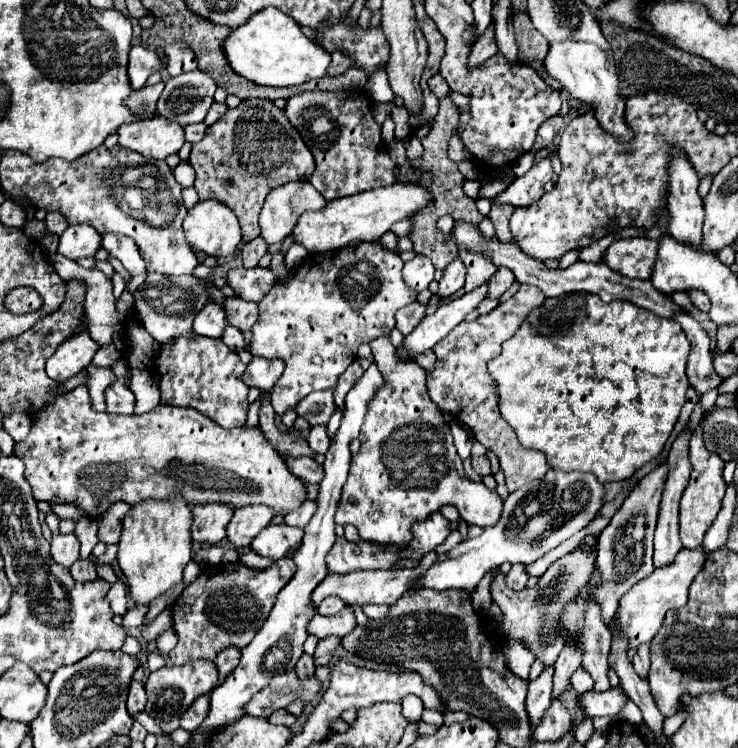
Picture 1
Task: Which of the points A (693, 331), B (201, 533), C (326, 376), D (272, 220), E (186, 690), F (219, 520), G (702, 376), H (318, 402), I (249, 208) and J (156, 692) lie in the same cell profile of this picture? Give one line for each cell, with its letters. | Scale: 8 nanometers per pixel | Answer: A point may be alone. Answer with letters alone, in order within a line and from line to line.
A G
B F
C
D
E J
H
I

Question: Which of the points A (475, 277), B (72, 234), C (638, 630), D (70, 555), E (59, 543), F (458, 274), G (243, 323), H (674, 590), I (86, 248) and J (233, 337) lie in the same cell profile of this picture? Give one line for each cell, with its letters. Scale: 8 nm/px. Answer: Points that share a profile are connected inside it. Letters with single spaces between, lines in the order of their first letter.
A
B I
C H
D E
F
G
J

